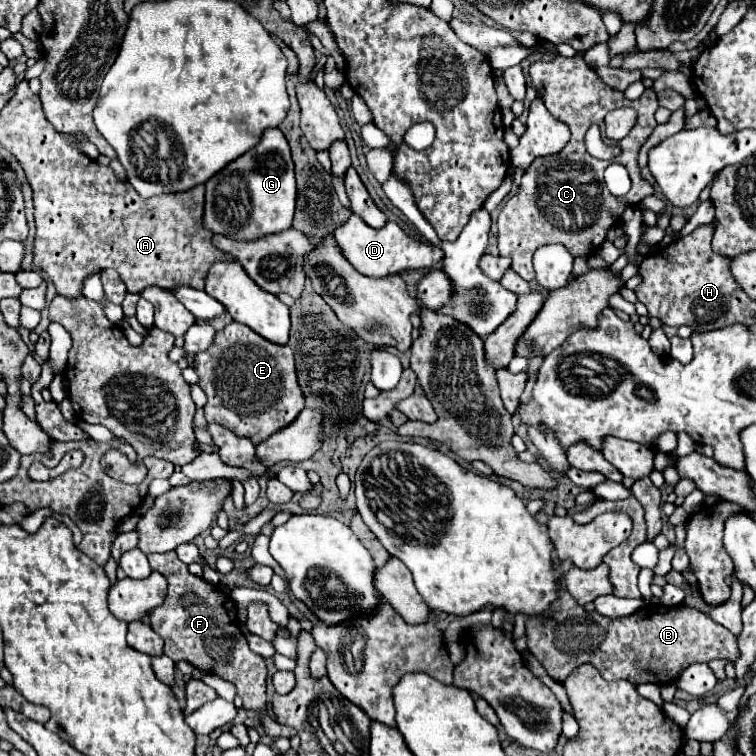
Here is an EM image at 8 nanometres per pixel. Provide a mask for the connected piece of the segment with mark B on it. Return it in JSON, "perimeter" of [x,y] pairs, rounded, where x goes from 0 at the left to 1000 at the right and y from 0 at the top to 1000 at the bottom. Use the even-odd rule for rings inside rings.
{"perimeter":[[[738,771],[738,790],[730,798],[730,813],[728,816],[701,816],[696,821],[696,843],[698,843],[698,858],[712,869],[712,874],[722,882],[725,893],[735,901],[746,901],[754,888],[770,877],[783,877],[791,882],[794,893],[799,898],[831,898],[839,906],[847,903],[868,903],[878,906],[886,901],[894,901],[897,893],[915,877],[942,874],[942,872],[966,872],[971,874],[976,869],[976,851],[974,843],[952,824],[947,824],[937,811],[931,811],[923,803],[910,800],[852,800],[847,808],[831,813],[831,816],[799,816],[786,808],[786,821],[780,811],[775,811],[772,803],[767,803],[754,784],[746,779],[746,771]]]}

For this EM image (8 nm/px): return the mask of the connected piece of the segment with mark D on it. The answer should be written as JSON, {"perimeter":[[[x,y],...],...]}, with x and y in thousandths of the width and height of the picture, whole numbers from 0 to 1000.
{"perimeter":[[[463,284],[460,292],[455,292],[450,300],[442,303],[442,316],[450,324],[455,340],[481,364],[489,366],[505,366],[516,361],[529,361],[534,356],[569,356],[577,351],[587,337],[585,329],[577,324],[563,324],[558,319],[548,319],[540,313],[521,292],[511,292],[505,303],[495,303],[484,298],[474,284]]]}

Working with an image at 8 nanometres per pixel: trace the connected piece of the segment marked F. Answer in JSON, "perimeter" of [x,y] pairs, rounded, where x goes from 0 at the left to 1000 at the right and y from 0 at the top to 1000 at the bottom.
{"perimeter":[[[233,729],[198,731],[198,750],[209,753],[222,766],[222,787],[214,800],[198,808],[201,832],[217,845],[217,866],[228,874],[249,874],[270,890],[283,890],[312,909],[315,922],[323,927],[325,940],[341,940],[344,956],[354,975],[386,975],[389,964],[370,959],[352,943],[352,877],[344,866],[328,858],[328,851],[312,824],[312,800],[296,787],[288,774],[272,771],[249,755]]]}

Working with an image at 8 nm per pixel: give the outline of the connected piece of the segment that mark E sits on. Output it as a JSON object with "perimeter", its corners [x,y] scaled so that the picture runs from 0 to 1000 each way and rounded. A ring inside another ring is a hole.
{"perimeter":[[[315,425],[286,440],[280,456],[257,472],[257,488],[265,499],[262,509],[275,525],[270,536],[272,557],[296,562],[312,575],[325,575],[336,589],[384,562],[402,541],[386,462],[339,443],[339,438]]]}

